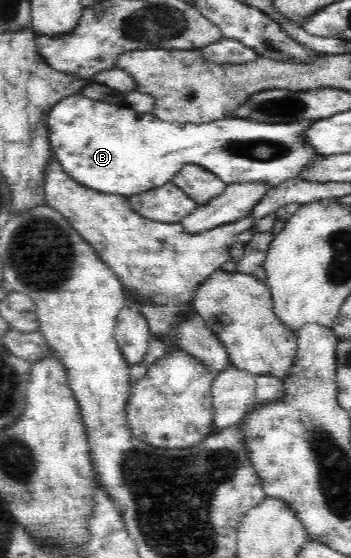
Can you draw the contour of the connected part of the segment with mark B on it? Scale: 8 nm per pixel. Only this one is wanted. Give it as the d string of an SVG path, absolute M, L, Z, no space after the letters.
M78 93L53 104L47 126L54 162L68 179L96 194L128 199L174 184L189 166L200 167L228 185L246 181L279 185L316 157L300 142L302 128L310 122L268 125L222 117L208 123L180 123Z

